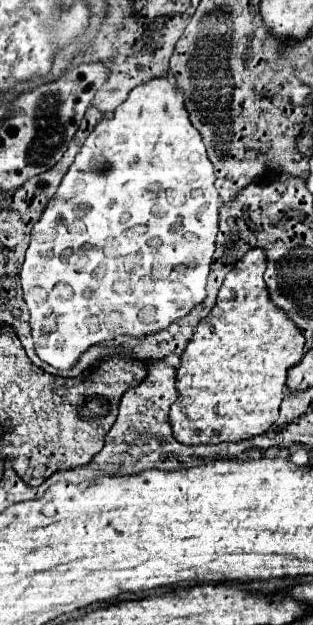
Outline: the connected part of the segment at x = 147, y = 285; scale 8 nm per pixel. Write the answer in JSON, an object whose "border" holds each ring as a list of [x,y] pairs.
{"border":[[[153,77],[143,85],[137,85],[127,101],[123,101],[109,117],[103,117],[97,127],[91,131],[81,151],[77,153],[73,165],[63,177],[55,197],[49,201],[41,219],[35,223],[31,233],[31,243],[25,255],[25,263],[21,267],[21,287],[23,299],[31,311],[31,333],[35,341],[35,351],[41,361],[49,363],[55,369],[71,369],[79,355],[105,339],[113,339],[115,335],[149,335],[165,329],[169,323],[187,315],[197,303],[205,299],[205,283],[209,275],[211,257],[215,251],[217,237],[217,213],[219,213],[219,193],[215,189],[215,169],[207,157],[205,145],[201,141],[199,131],[191,125],[189,113],[183,103],[183,91],[177,83],[167,77]]]}

